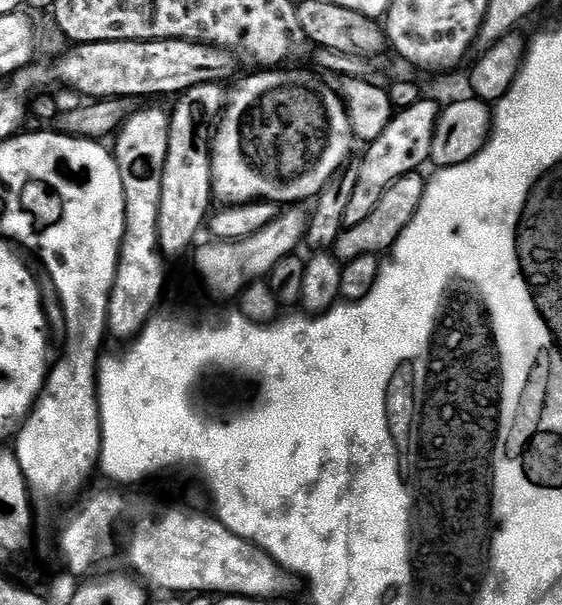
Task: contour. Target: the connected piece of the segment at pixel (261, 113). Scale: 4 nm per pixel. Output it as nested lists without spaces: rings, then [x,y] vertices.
[[[287,67],[255,70],[259,72],[244,75],[226,97],[225,107],[217,120],[219,129],[215,132],[215,144],[210,145],[211,191],[216,201],[224,200],[224,205],[274,202],[280,206],[295,206],[303,202],[299,200],[310,201],[339,175],[346,165],[343,163],[351,156],[353,137],[343,97],[323,81],[326,79],[318,71]]]

